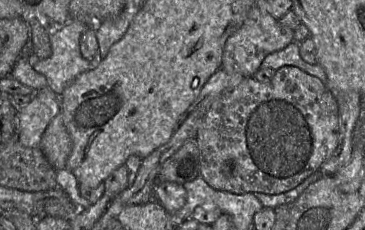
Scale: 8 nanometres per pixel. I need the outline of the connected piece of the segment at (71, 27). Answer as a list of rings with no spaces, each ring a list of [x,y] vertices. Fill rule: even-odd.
[[[70,20],[65,25],[55,27],[50,34],[51,56],[44,60],[37,60],[31,57],[32,68],[45,77],[47,87],[57,96],[60,96],[77,76],[91,68],[91,62],[82,57],[79,48],[80,37],[89,27],[91,25],[77,20]]]

